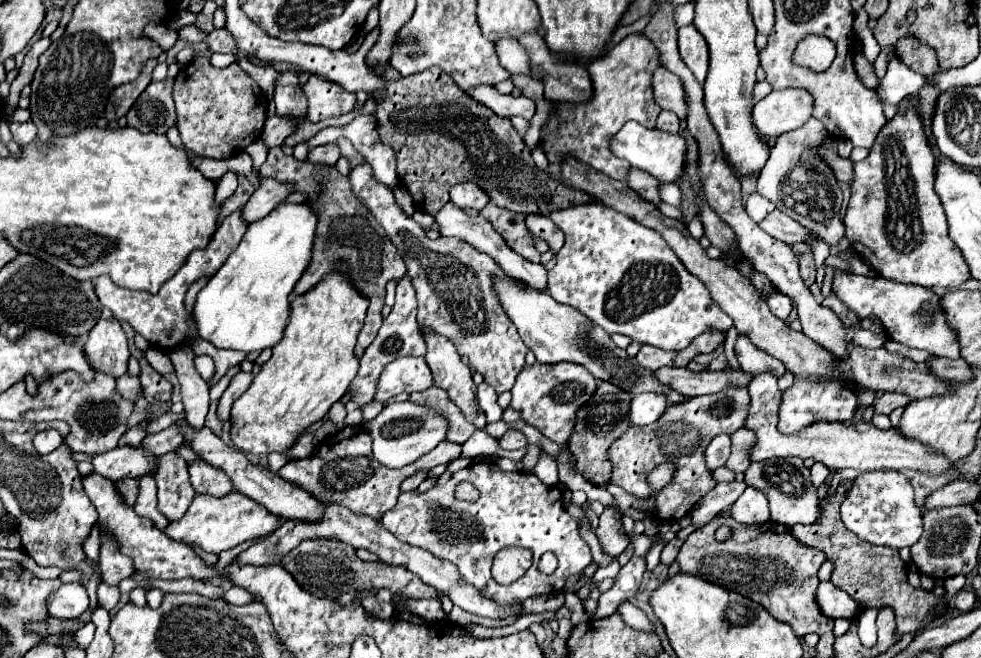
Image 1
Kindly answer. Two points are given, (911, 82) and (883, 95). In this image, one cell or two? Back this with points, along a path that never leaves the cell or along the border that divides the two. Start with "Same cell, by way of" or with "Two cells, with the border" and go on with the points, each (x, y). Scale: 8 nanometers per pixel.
Same cell, by way of (897, 91)

